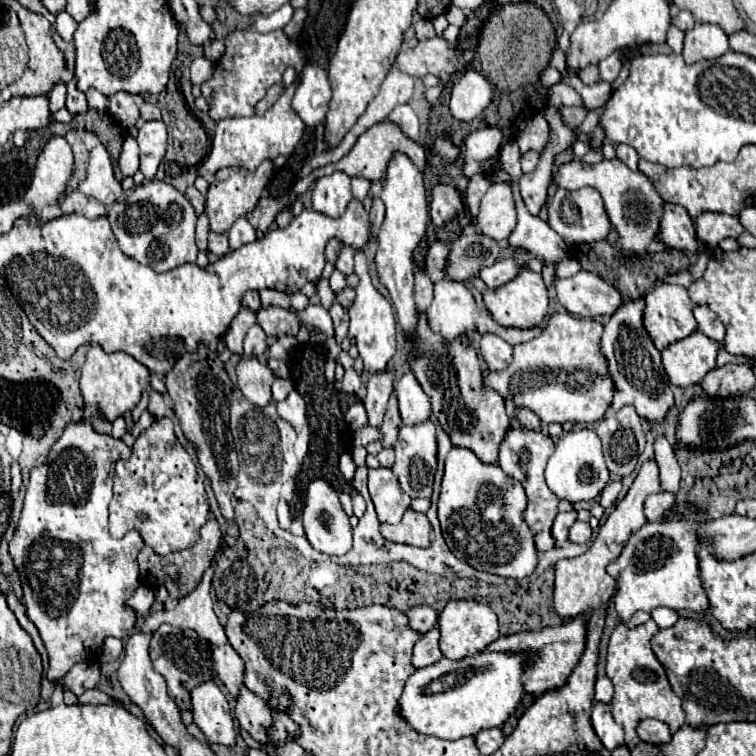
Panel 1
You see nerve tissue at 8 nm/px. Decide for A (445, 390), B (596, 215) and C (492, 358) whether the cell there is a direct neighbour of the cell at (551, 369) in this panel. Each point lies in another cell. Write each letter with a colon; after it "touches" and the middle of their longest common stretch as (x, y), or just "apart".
A: touches (490, 388)
B: apart
C: touches (507, 365)

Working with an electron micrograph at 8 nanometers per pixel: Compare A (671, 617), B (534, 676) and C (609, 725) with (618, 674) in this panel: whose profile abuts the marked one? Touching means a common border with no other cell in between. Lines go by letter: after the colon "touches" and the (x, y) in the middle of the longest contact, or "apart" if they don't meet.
A: touches (656, 623)
B: apart
C: touches (617, 723)

